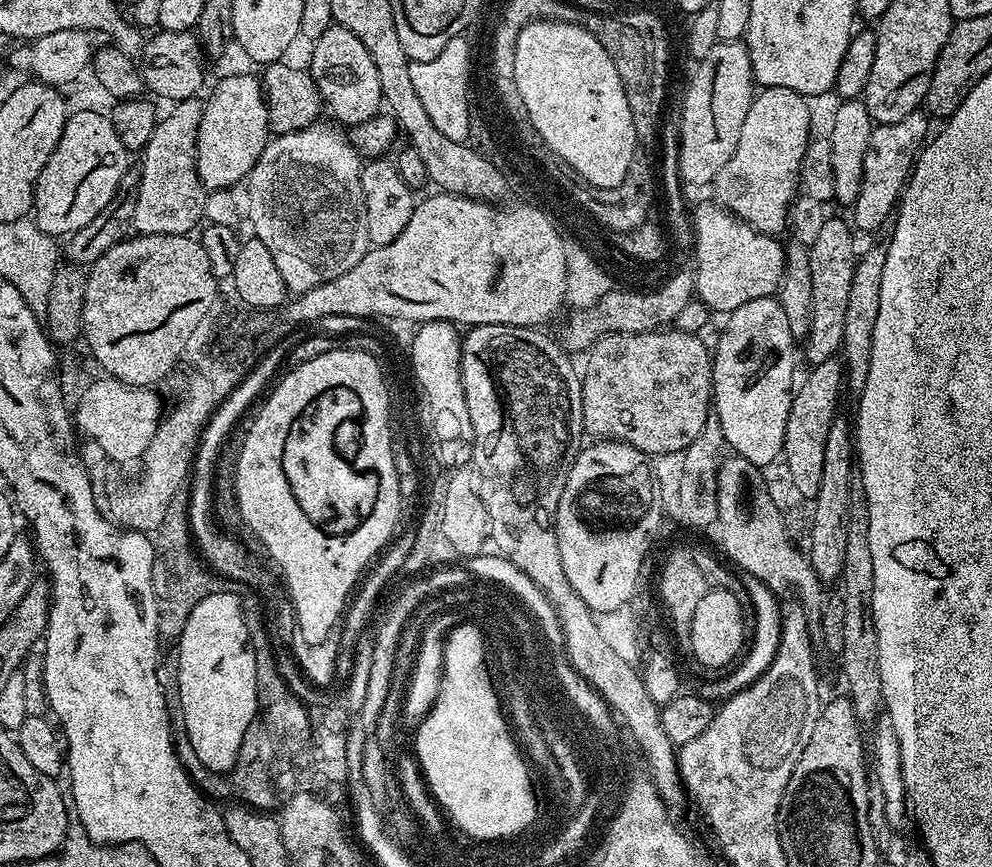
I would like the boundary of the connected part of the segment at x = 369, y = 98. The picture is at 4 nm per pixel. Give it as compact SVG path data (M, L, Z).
M339 26L330 27L326 30L326 34L317 38L311 48L310 73L313 82L317 84L317 90L327 111L332 111L341 120L339 121L341 125L353 126L366 122L381 111L382 97L374 58L366 54L366 46L358 42L354 33Z

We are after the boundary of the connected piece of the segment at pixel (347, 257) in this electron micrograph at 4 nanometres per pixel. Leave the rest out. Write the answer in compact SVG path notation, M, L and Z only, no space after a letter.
M315 122L306 125L304 129L296 129L290 133L282 133L275 138L269 139L268 145L262 150L262 154L258 158L258 162L252 168L252 173L248 175L246 187L248 187L248 204L246 200L246 220L252 223L255 239L261 240L266 246L266 250L270 250L274 262L278 265L278 270L282 273L282 278L286 282L289 293L299 294L306 290L314 290L314 286L322 286L322 282L330 282L334 278L338 278L338 274L346 274L346 270L350 270L350 266L358 266L358 262L362 262L362 258L368 253L371 244L369 242L369 234L366 225L366 204L365 194L362 193L362 184L360 170L362 167L361 157L358 155L356 148L349 140L349 137L343 132L340 133L339 127L331 128L323 122Z

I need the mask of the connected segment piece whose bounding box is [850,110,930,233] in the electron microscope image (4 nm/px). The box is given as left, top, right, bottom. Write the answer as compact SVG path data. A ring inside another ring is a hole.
M917 110L906 114L906 118L899 122L873 127L870 142L866 142L866 158L862 162L862 190L858 190L858 198L850 206L850 220L857 233L876 232L893 219L901 203L904 186L917 163L918 153L929 139L928 123L929 117Z

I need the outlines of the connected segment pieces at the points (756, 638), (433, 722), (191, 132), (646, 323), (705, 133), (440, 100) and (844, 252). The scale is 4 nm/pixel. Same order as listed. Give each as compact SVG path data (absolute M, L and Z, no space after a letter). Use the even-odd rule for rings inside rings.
M737 571L737 576L744 584L750 600L750 610L754 612L754 634L750 636L750 643L745 656L739 661L740 666L734 670L731 669L726 678L718 678L716 680L690 680L685 681L685 693L692 694L700 699L709 700L711 702L723 702L734 693L740 692L744 688L748 688L756 681L766 669L769 668L770 662L773 661L774 654L777 653L778 642L781 636L781 618L782 606L777 596L760 578L750 574L749 571Z
M473 623L469 627L452 630L444 644L444 652L448 655L448 680L444 683L444 696L440 696L436 712L426 716L414 732L414 751L419 770L436 804L444 812L451 810L455 820L460 820L462 827L468 828L469 834L500 836L516 832L516 828L532 820L532 795L537 792L528 792L529 776L516 757L516 752L512 752L508 736L504 736L500 716L496 716L496 699L492 697L492 687L486 674L489 661L484 657L486 650L482 646L482 634L477 625Z
M193 98L179 101L168 113L156 122L150 142L146 142L139 157L140 185L134 206L132 228L137 233L178 234L183 236L193 231L196 223L204 220L204 203L208 197L203 182L196 173L196 143L198 126L202 122L204 100Z
M681 270L666 290L657 292L633 292L625 290L613 290L606 293L603 299L592 307L584 307L573 311L564 324L564 340L562 344L565 349L581 348L587 350L609 332L654 332L671 325L677 318L682 306L694 298L694 276L691 271Z
M739 40L719 41L714 46L714 50L710 50L710 54L706 54L706 58L699 61L695 67L696 73L693 74L692 81L689 82L688 89L684 92L684 109L680 112L680 120L678 119L678 127L680 129L680 178L685 185L691 186L693 184L694 187L700 188L703 184L711 185L715 181L717 174L722 170L722 166L726 166L726 162L730 162L730 158L738 146L738 134L742 134L742 122L746 122L746 110L750 110L752 105L754 77L752 75L752 63L750 62L747 43Z
M463 36L450 38L446 46L442 46L442 54L438 58L430 58L430 62L410 63L410 78L414 82L414 90L422 101L426 114L430 114L430 122L446 134L446 138L454 138L454 142L465 142L469 139L470 109L464 105L465 80L471 60L471 48L467 46Z
M836 218L827 220L822 225L822 231L814 238L814 242L808 245L810 282L814 289L814 298L810 310L810 330L802 352L803 355L804 352L808 355L809 365L821 364L833 359L842 348L842 330L845 324L846 306L850 299L850 281L854 278L858 259L855 240L857 237L849 221L844 220L836 220Z

